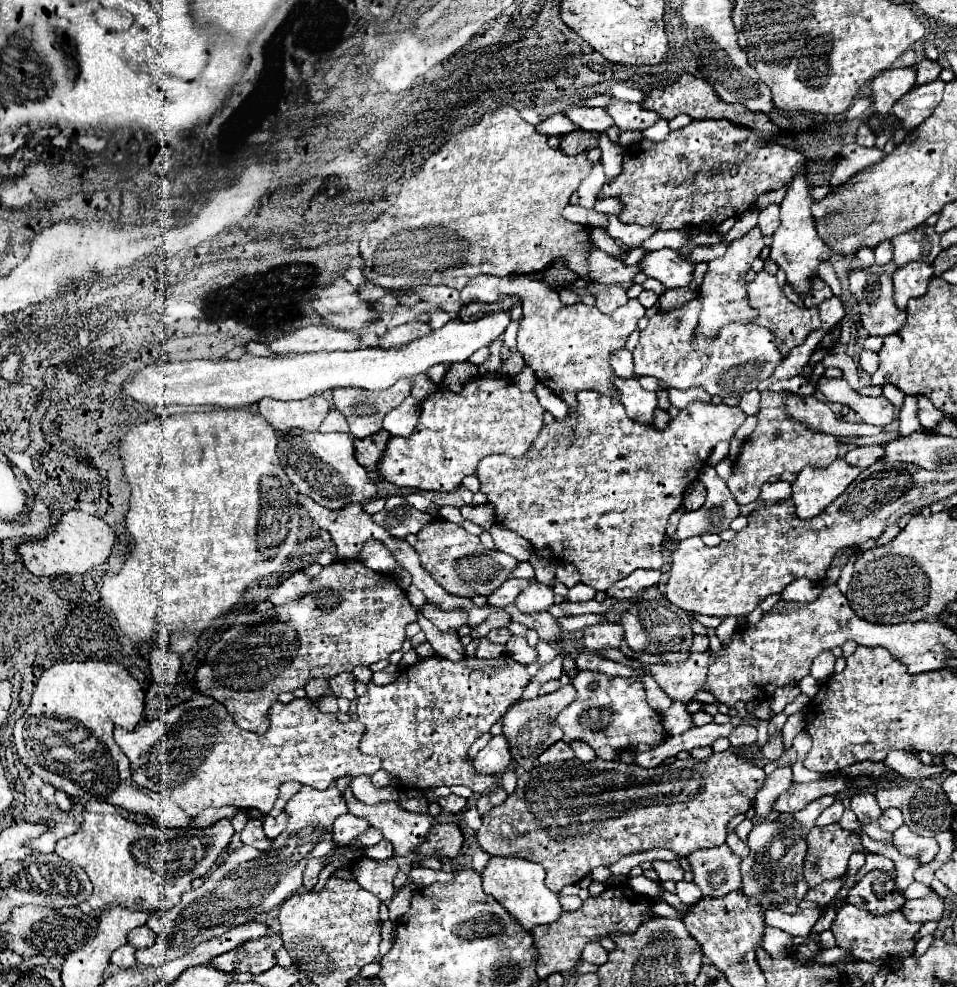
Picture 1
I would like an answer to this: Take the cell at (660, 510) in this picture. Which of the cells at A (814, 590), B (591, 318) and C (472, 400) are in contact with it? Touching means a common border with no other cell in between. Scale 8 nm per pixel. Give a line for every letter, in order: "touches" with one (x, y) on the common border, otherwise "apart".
A: apart
B: touches (597, 392)
C: touches (507, 455)

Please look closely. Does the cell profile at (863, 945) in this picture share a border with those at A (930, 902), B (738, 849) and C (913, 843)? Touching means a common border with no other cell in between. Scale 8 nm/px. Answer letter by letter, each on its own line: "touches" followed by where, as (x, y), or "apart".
A: touches (906, 918)
B: apart
C: apart

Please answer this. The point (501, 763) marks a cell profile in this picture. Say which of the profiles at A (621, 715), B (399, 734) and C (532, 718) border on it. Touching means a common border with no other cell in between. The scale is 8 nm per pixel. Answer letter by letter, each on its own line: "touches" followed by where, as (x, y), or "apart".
A: apart
B: touches (483, 772)
C: touches (509, 747)

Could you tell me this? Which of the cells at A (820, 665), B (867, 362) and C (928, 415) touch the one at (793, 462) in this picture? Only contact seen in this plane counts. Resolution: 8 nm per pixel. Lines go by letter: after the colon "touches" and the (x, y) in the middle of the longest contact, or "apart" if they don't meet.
A: apart
B: apart
C: apart

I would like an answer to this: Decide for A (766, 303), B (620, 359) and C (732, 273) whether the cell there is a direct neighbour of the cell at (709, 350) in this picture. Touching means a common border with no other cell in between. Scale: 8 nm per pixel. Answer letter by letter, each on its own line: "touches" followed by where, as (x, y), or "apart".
A: touches (775, 336)
B: touches (633, 364)
C: touches (723, 327)

